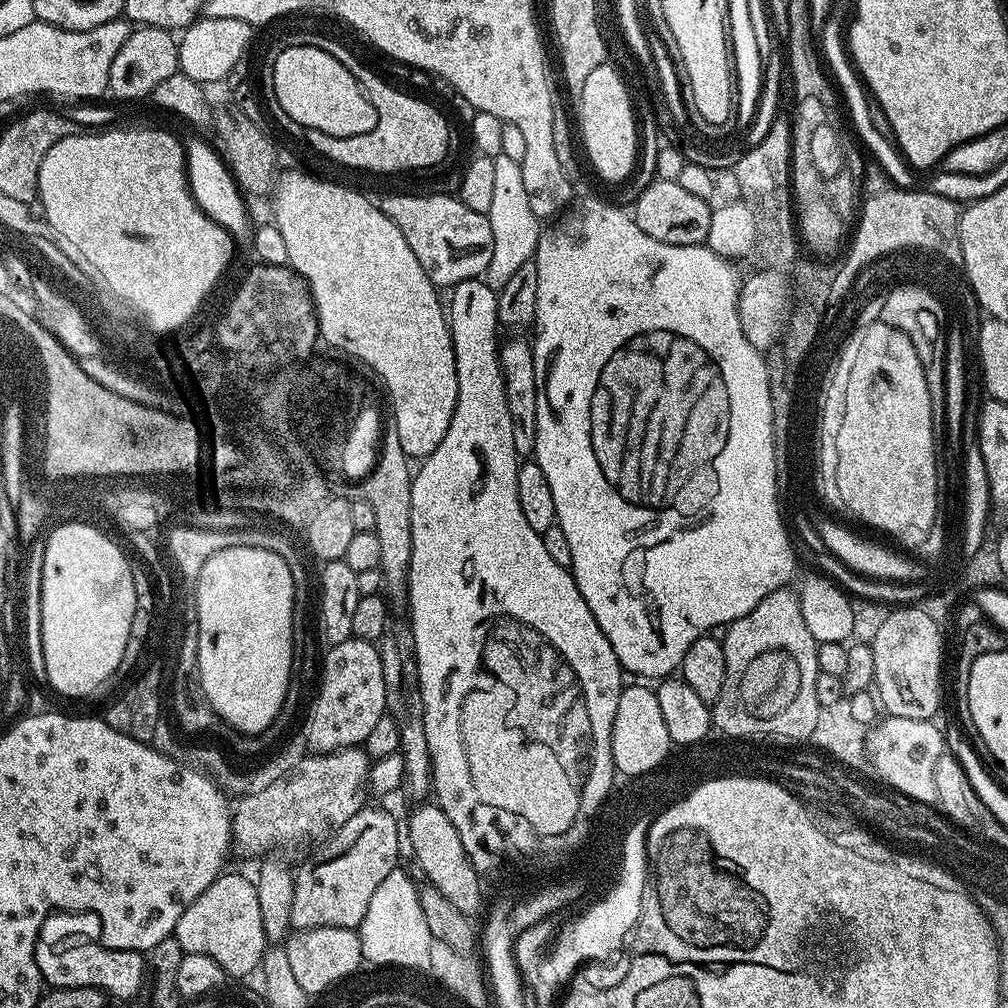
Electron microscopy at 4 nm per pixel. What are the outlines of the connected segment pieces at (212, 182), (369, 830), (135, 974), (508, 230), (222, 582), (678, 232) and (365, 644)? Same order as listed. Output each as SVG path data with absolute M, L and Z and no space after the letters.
M192 138L185 141L185 163L189 188L196 204L216 224L223 226L233 243L244 254L253 249L253 225L249 221L241 189L232 177L227 163L202 140Z
M365 806L332 836L300 869L296 868L293 882L293 905L290 924L293 929L351 928L359 929L366 918L374 890L397 867L396 859L402 848L402 828L384 808Z
M36 941L38 970L53 988L66 986L94 986L109 997L131 1001L139 996L146 975L146 960L139 952L123 952L107 948L103 942L72 942L64 947L51 948Z
M497 155L494 159L494 202L486 213L490 230L494 234L492 257L488 263L486 283L494 290L506 286L522 262L535 257L536 243L540 241L541 221L530 210L530 198L526 194L526 185L522 183L522 170L514 158Z
M234 546L222 549L209 558L201 568L201 576L197 580L197 626L198 626L198 666L196 671L200 677L200 688L208 699L217 717L224 720L232 728L237 728L240 734L259 733L266 730L274 722L275 716L282 710L287 694L288 679L291 676L291 666L294 659L292 653L292 622L294 622L293 604L295 602L295 582L291 576L291 568L270 550L255 548L254 546Z
M655 178L638 192L636 198L634 219L642 234L650 234L650 238L658 238L658 242L666 242L670 246L694 246L707 241L713 205L688 193L676 180Z
M349 638L327 649L324 665L320 668L320 689L308 708L308 722L302 726L306 742L313 753L337 752L343 748L355 748L370 738L370 730L386 714L386 682L382 678L380 649L373 641Z

